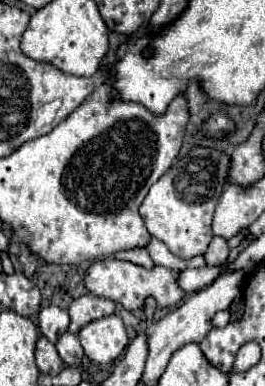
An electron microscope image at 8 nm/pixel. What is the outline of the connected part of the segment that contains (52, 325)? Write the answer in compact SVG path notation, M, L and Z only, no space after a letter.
M48 305L38 313L38 329L44 337L50 339L50 343L56 343L58 337L68 331L68 323L68 311L56 305Z

